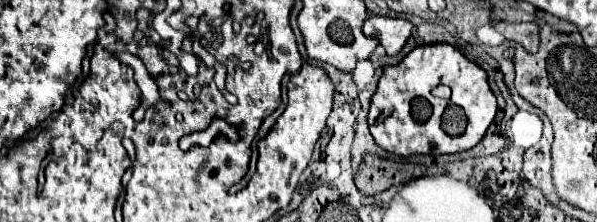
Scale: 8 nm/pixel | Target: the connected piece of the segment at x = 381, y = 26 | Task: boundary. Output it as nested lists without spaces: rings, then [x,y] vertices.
[[[367,17],[363,25],[363,33],[367,37],[375,37],[387,55],[397,55],[405,41],[409,39],[413,23],[407,19],[393,19],[393,17]]]

